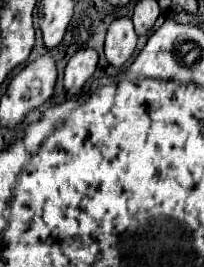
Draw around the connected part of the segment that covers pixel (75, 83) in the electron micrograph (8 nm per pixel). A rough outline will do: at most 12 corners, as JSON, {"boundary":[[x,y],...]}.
{"boundary":[[84,49],[72,55],[64,71],[68,95],[80,95],[94,75],[98,53]]}

